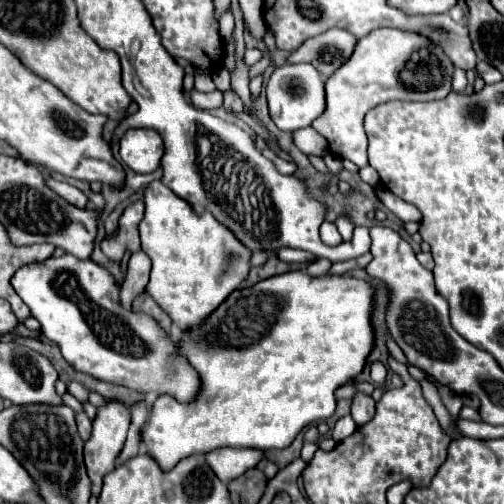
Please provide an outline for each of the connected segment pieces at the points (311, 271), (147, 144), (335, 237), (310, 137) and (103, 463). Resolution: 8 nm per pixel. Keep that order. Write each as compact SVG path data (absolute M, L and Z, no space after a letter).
M319 258L317 262L313 262L313 264L307 268L307 274L309 274L309 276L323 276L323 274L327 274L329 268L331 268L331 262Z
M131 128L119 140L121 160L139 174L153 172L163 156L163 140L155 130Z
M323 222L323 226L321 226L321 240L323 240L327 246L337 246L337 244L343 242L343 240L341 240L341 234L337 232L335 224L331 224L331 222Z
M309 126L293 132L293 144L303 152L303 154L313 154L313 156L325 156L327 154L327 144L325 140Z
M109 400L105 406L97 408L91 438L85 442L85 466L93 482L91 494L97 496L101 492L103 476L115 468L115 460L127 438L129 424L131 412L123 402Z

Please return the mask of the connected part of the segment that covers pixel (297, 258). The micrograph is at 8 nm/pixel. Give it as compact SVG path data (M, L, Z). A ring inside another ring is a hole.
M281 248L277 252L277 256L283 260L283 262L303 262L303 260L315 260L313 254L309 252L303 252L303 250L293 250L293 248Z

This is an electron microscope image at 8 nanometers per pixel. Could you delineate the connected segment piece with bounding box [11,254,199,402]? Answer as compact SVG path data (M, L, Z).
M63 254L59 258L51 256L45 262L33 262L21 266L11 278L15 292L21 300L31 308L33 318L41 322L41 332L55 344L59 344L63 358L81 372L87 372L99 380L115 382L129 386L139 392L157 392L171 394L177 400L193 400L195 392L199 392L199 376L187 364L185 358L179 358L175 352L175 342L165 340L165 332L157 326L151 316L141 312L127 312L119 304L119 284L113 276L93 260L79 260L71 254Z

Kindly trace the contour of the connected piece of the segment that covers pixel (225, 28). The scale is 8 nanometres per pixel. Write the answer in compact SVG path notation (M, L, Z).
M227 10L221 17L219 21L219 28L221 36L223 36L223 43L225 44L225 49L229 40L231 40L231 35L234 30L234 17L231 10Z

